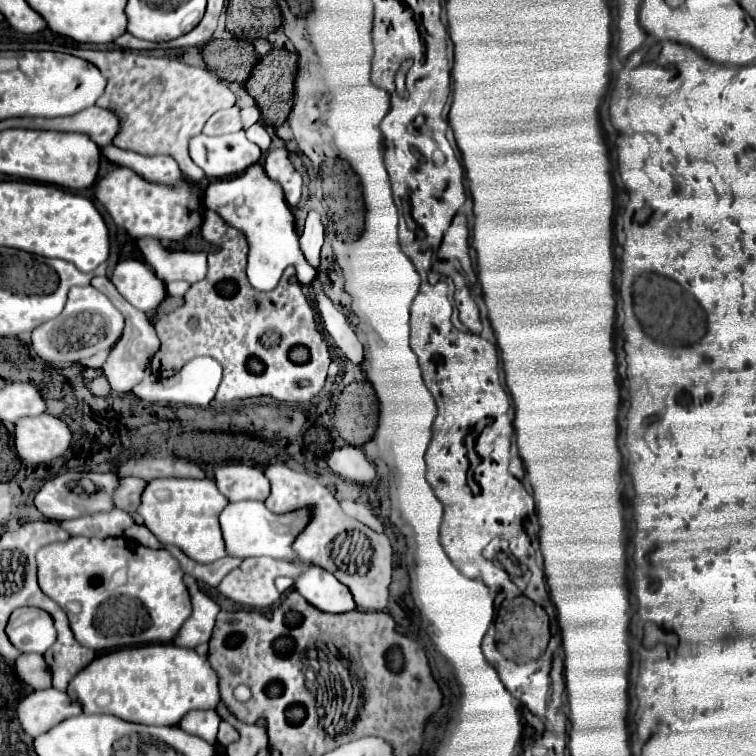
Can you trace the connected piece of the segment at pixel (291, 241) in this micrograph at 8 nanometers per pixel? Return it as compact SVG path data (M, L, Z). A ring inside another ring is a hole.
M251 165L243 175L231 179L218 180L209 184L203 198L205 207L213 209L231 226L245 233L249 243L249 263L247 277L249 283L259 291L271 291L277 287L287 265L305 271L305 283L311 283L315 271L307 265L305 255L299 247L299 235L295 233L295 219L285 201L283 187L271 179L263 165ZM247 191L247 199L245 193Z

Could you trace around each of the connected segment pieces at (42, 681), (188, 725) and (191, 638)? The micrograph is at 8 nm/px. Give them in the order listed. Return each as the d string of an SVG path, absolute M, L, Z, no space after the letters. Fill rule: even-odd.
M27 653L17 657L15 661L15 673L17 677L27 683L33 689L47 689L51 687L51 673L49 667L39 653Z
M189 711L179 723L179 727L185 729L185 733L193 733L209 743L215 743L219 723L221 717L217 711Z
M185 575L185 585L187 585L187 589L191 593L193 613L185 621L185 625L181 627L181 631L173 639L173 643L179 645L179 647L195 649L197 645L209 641L213 625L215 625L215 617L219 613L219 605L199 589L197 581L191 575Z

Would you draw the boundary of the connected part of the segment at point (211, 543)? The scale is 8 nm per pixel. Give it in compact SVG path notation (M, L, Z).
M153 479L147 481L137 513L147 529L161 541L179 547L197 563L213 563L225 557L225 543L219 529L219 513L227 497L217 489L213 479Z

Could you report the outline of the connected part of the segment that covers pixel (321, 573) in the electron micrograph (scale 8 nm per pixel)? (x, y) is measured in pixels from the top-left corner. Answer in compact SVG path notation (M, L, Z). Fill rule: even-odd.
M309 569L309 573L303 573L293 587L325 613L347 613L357 607L349 589L325 569Z

